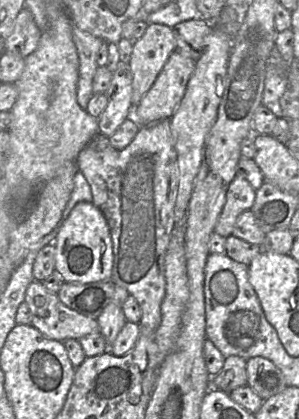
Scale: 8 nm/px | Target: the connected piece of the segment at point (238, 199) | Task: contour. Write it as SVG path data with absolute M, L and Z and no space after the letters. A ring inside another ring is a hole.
M235 176L231 181L226 201L214 228L214 233L228 238L232 235L239 215L250 210L254 204L256 190L242 176Z

